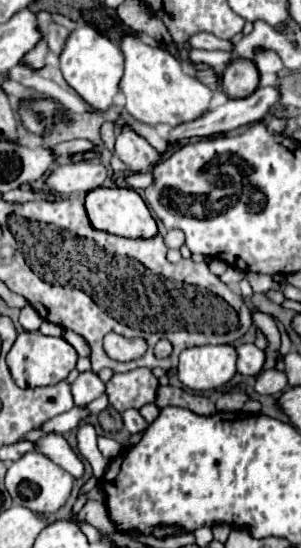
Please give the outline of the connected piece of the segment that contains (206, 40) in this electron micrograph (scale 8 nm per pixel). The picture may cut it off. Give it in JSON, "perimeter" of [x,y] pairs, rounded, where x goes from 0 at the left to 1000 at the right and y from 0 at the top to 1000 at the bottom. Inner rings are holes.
{"perimeter":[[[651,60],[625,71],[625,82],[645,89],[684,89],[684,93],[711,93],[711,89],[738,89],[738,93],[777,93],[777,82],[764,75],[724,71],[698,60]]]}

